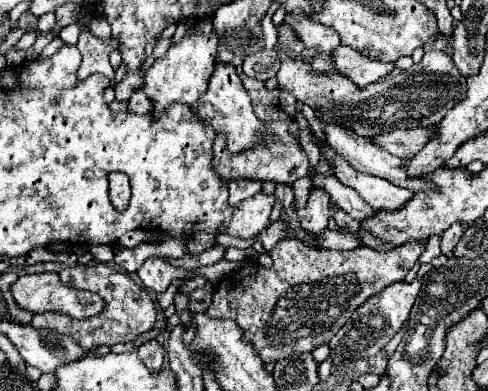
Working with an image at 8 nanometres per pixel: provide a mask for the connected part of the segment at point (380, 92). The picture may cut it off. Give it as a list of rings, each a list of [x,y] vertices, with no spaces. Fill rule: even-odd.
[[[430,50],[410,70],[396,68],[390,78],[374,82],[366,88],[358,88],[344,76],[326,78],[324,74],[310,74],[306,64],[300,60],[284,58],[276,74],[278,88],[290,92],[298,102],[322,108],[326,122],[338,122],[356,134],[372,138],[394,128],[420,128],[440,122],[458,100],[466,96],[466,80],[454,66],[452,58],[442,50]]]

